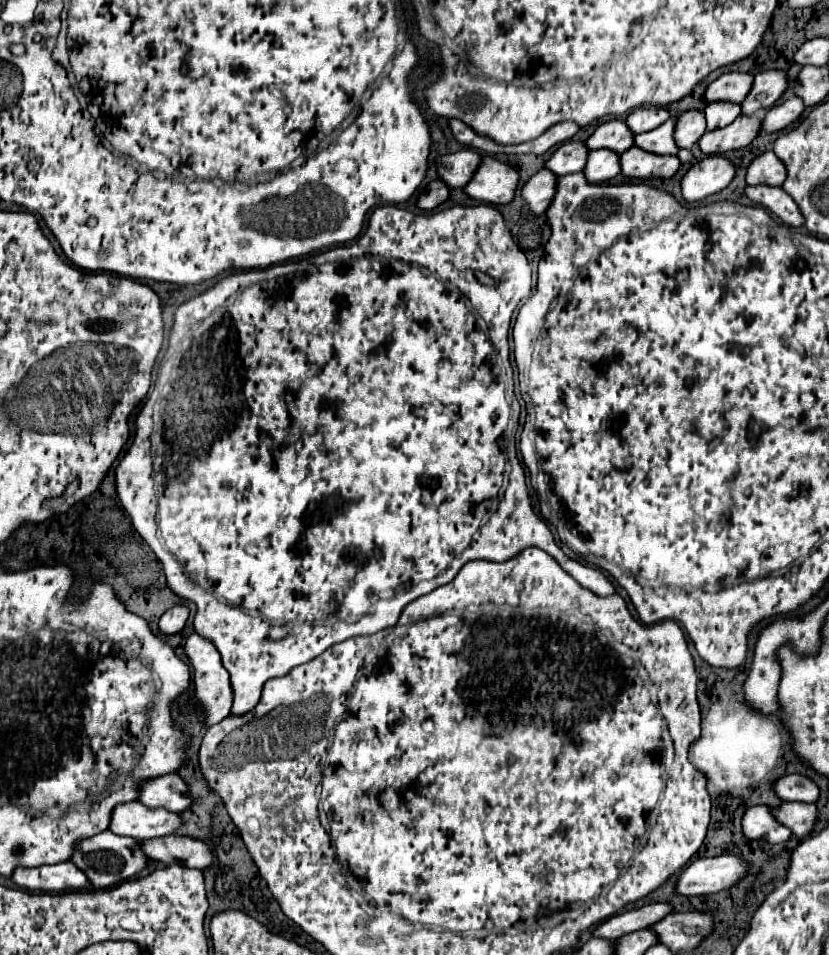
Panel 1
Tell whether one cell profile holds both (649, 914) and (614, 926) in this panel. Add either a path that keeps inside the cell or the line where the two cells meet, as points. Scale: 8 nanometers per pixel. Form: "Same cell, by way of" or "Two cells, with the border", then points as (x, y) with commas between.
Same cell, by way of (632, 918)

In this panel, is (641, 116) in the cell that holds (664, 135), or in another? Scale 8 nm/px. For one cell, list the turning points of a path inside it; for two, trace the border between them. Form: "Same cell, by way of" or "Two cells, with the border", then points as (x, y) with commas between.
Two cells, with the border (635, 134), (647, 133), (652, 129), (656, 129), (656, 127), (659, 127), (660, 125), (662, 125), (662, 123), (665, 123), (672, 115)

